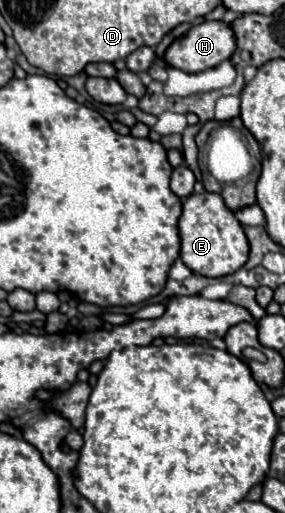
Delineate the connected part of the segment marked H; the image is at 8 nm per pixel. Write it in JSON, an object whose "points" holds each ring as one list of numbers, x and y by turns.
{"points":[[203,22,177,38,163,56,163,62,183,72,203,72,229,60,235,50,235,36,223,22]]}

